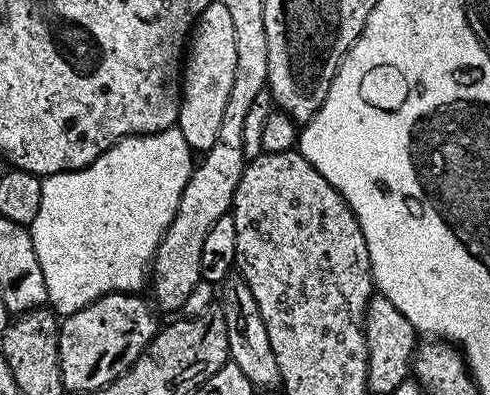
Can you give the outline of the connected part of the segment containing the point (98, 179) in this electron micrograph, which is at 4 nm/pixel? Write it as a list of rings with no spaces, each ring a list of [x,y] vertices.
[[[174,125],[168,127],[166,131],[156,131],[150,135],[130,135],[127,139],[120,139],[114,143],[111,149],[104,151],[91,165],[78,171],[64,171],[58,175],[51,175],[44,180],[43,201],[39,201],[39,213],[35,213],[35,221],[31,224],[31,230],[35,257],[39,257],[39,269],[43,269],[43,281],[47,281],[47,293],[49,294],[47,303],[58,316],[64,317],[75,313],[86,307],[91,301],[104,295],[110,295],[113,291],[137,293],[142,290],[140,287],[144,283],[146,286],[157,246],[165,235],[167,225],[171,225],[171,221],[175,217],[175,209],[179,209],[179,197],[183,197],[183,189],[191,177],[194,166],[194,152],[187,145],[187,141],[183,141],[183,133]]]

